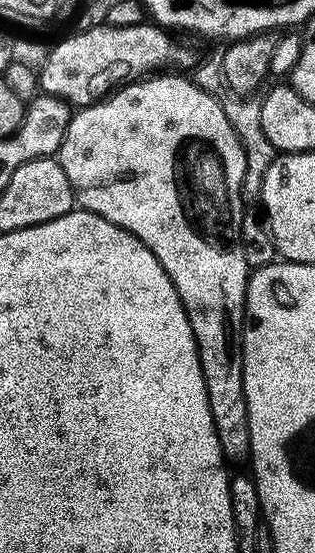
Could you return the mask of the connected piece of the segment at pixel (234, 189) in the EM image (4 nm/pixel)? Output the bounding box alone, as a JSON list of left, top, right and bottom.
[56,75,252,462]

